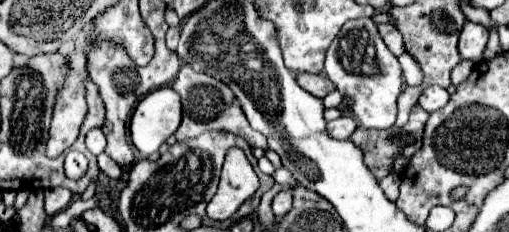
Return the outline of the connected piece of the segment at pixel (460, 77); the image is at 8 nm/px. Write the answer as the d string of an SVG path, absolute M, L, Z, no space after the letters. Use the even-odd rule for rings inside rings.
M463 59L453 70L451 71L451 83L455 86L461 84L469 74L475 68L475 64L470 60Z

